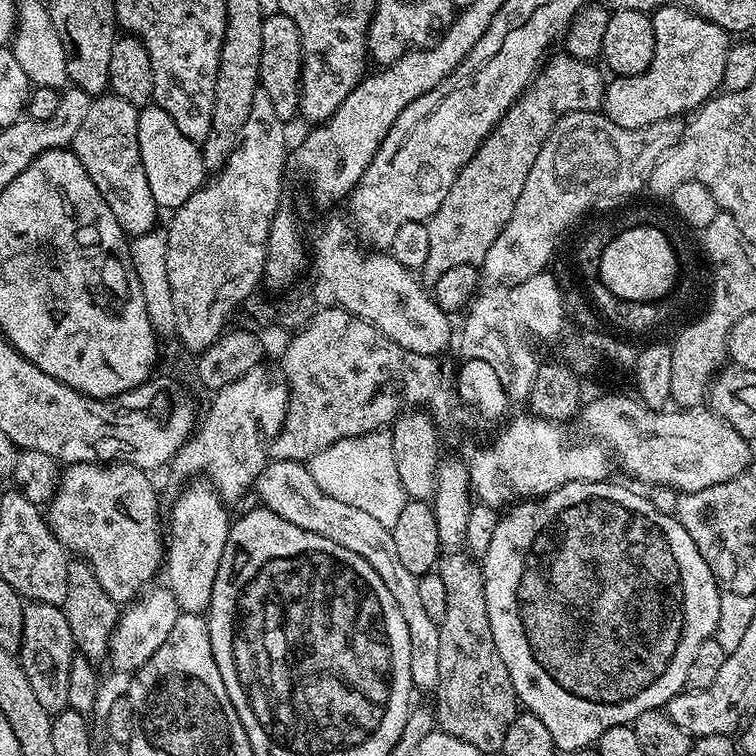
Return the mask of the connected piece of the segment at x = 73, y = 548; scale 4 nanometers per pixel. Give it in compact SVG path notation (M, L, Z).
M115 462L69 464L61 471L58 490L54 494L54 498L49 500L46 505L46 519L48 525L52 533L58 538L60 545L71 553L73 557L86 561L94 570L94 578L98 578L98 583L101 584L102 590L106 590L106 594L110 594L110 598L114 598L117 602L135 601L137 597L149 587L147 584L151 582L152 575L154 575L159 568L161 571L162 561L166 556L166 540L165 537L160 537L160 500L156 497L156 488L152 485L152 480L148 476L151 475L149 475L145 469L135 468L133 464L117 464Z

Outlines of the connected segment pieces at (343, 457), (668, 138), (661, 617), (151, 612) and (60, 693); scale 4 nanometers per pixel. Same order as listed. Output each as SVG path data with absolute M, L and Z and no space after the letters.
M384 430L368 432L366 435L340 439L334 445L320 451L309 461L308 467L314 482L323 493L340 502L371 514L382 526L392 528L407 500L398 477L394 461L391 435Z
M603 111L567 112L556 121L552 132L546 138L542 150L536 152L534 166L530 166L530 174L526 174L526 186L522 186L522 194L518 194L518 202L514 202L514 214L510 214L510 222L494 238L494 246L486 250L486 258L482 265L482 276L489 285L517 284L534 274L545 271L549 267L548 259L556 252L556 243L560 235L575 222L579 216L587 212L600 212L611 204L620 204L640 191L645 191L654 166L682 139L686 131L683 119L654 122L645 128L623 128L618 122L610 122Z
M581 480L570 482L554 490L549 496L529 498L509 507L500 516L494 538L490 542L490 550L486 550L482 557L486 614L490 614L494 646L498 646L502 662L506 662L517 701L546 725L546 730L550 730L554 738L554 746L561 753L574 754L579 748L593 747L600 735L610 730L610 726L632 724L643 712L655 712L668 705L676 695L685 691L689 659L704 642L715 637L718 626L721 589L710 566L706 566L706 558L698 554L694 538L686 534L675 516L658 514L658 510L654 510L654 506L650 506L648 499L639 491L612 483L587 484Z
M160 586L151 592L149 591L147 595L135 602L129 603L121 611L120 620L112 629L112 641L106 657L109 672L106 674L104 672L99 677L97 686L94 712L96 716L100 715L100 718L107 716L108 711L114 707L114 702L118 702L118 698L128 695L128 690L132 686L132 677L136 675L136 671L140 667L146 662L150 662L154 650L158 650L158 646L162 646L162 642L166 642L166 634L170 634L170 630L174 630L174 622L180 616L178 602L167 586Z
M25 603L22 618L22 646L18 659L22 670L26 670L26 678L30 678L30 686L38 697L39 704L47 712L55 714L69 711L67 699L70 668L77 655L74 634L70 630L70 622L66 622L63 607L59 604Z

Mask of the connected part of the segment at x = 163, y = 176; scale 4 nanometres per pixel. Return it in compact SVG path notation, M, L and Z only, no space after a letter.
M153 102L141 107L138 111L138 150L142 154L142 166L150 182L150 194L154 194L157 209L174 210L190 198L206 183L204 171L204 154L201 145L195 140L186 138L178 130L174 118Z

